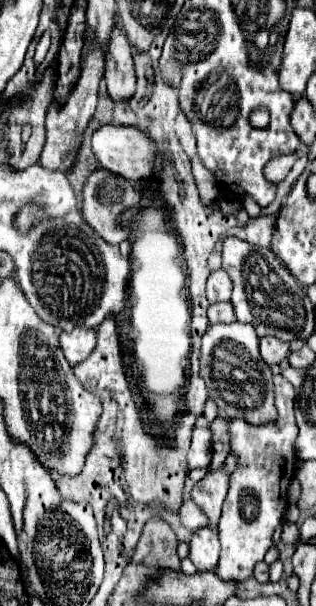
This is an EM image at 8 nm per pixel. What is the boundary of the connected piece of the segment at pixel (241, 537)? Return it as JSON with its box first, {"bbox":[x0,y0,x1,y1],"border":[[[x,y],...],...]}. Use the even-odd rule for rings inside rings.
{"bbox":[217,376,297,582],"border":[[[275,376],[275,406],[279,418],[267,426],[249,426],[243,420],[229,422],[231,430],[231,450],[239,454],[239,468],[231,474],[229,494],[223,502],[223,512],[219,518],[219,540],[221,558],[217,562],[217,574],[225,582],[245,580],[253,576],[253,568],[263,560],[265,552],[273,546],[273,530],[285,518],[287,508],[287,488],[295,472],[295,438],[297,424],[293,416],[293,386],[283,378]]]}

